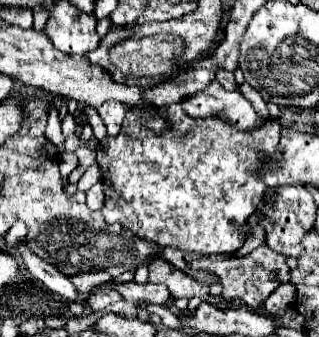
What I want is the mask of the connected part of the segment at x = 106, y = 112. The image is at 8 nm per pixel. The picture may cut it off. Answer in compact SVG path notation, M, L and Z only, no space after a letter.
M109 100L99 108L99 114L101 114L101 118L103 118L105 126L107 126L107 134L117 136L119 130L121 130L121 122L123 122L123 118L127 114L125 106L121 106L121 102Z

